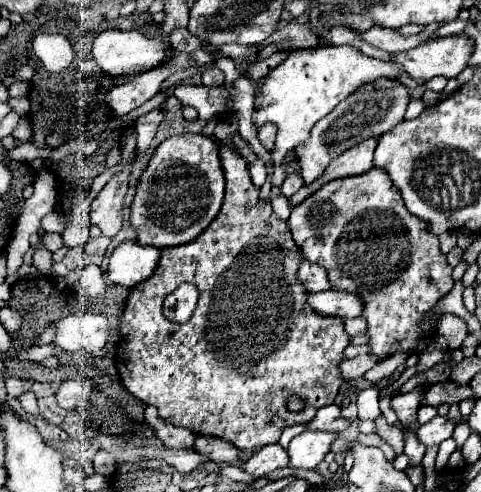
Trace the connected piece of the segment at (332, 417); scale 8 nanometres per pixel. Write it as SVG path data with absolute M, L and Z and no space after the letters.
M330 404L330 406L322 406L318 408L316 416L306 424L308 430L328 430L328 432L340 432L344 428L348 428L350 422L342 420L340 416L340 406Z

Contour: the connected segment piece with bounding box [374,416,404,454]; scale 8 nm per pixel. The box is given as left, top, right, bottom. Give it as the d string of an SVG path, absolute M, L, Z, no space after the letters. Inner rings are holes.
M378 416L378 418L374 420L374 424L376 424L376 434L378 434L382 440L386 440L386 442L394 448L396 454L402 454L402 450L404 450L402 430L398 430L396 424L390 424L390 422L386 420L386 416Z

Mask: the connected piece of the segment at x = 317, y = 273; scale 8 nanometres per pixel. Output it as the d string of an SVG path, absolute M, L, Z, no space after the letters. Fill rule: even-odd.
M308 262L300 264L298 282L306 288L306 292L322 292L330 288L324 268L320 268L318 264L308 264Z

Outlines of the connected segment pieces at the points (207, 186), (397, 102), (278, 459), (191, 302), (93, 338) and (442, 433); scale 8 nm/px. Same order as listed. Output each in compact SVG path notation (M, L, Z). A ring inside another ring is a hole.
M192 132L166 138L142 170L130 204L130 224L138 244L170 248L196 240L216 218L222 198L224 172L218 158L218 142Z
M378 78L374 82L368 82L360 86L356 92L352 92L350 96L346 96L346 100L342 100L328 116L324 116L322 120L314 124L308 140L304 140L302 144L294 148L294 152L298 154L300 166L302 166L300 174L304 182L308 184L316 180L324 172L328 162L336 158L340 152L368 138L382 136L384 132L392 130L398 122L404 120L408 102L410 102L408 88L400 80L390 80L390 78Z
M280 444L262 446L260 452L256 452L250 460L242 464L242 468L254 476L264 476L264 474L270 474L286 466L288 466L288 454Z
M180 284L166 300L164 300L164 316L172 322L188 322L198 302L198 288L194 284Z
M82 312L72 314L68 318L62 318L56 322L56 346L68 352L86 350L90 354L98 354L108 340L108 318L102 314Z
M436 416L436 418L432 418L430 422L422 424L422 426L416 430L416 436L418 436L418 440L420 440L426 448L430 448L432 444L438 446L442 440L450 438L452 432L454 432L454 424L452 424L448 418L444 418L444 416Z

